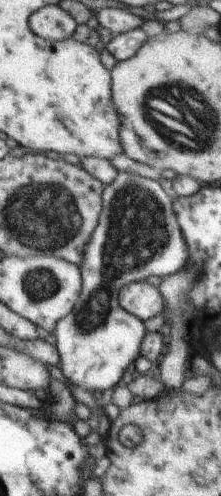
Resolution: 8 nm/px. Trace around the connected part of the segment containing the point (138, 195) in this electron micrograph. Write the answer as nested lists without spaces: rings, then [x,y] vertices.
[[[118,170],[117,176],[102,193],[102,210],[97,227],[84,247],[82,262],[78,265],[82,273],[82,292],[73,311],[59,320],[54,331],[61,371],[68,381],[67,388],[86,385],[90,391],[99,393],[117,387],[122,383],[123,373],[132,370],[147,329],[143,320],[126,311],[119,303],[121,288],[129,282],[140,282],[147,277],[173,275],[185,268],[189,250],[178,219],[174,214],[174,199],[165,192],[158,180],[152,180],[131,172]]]

